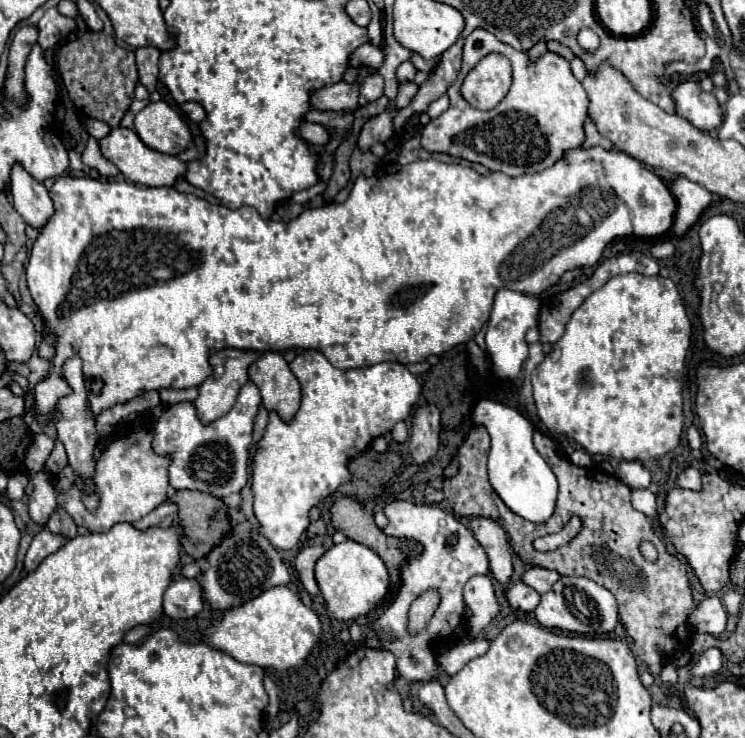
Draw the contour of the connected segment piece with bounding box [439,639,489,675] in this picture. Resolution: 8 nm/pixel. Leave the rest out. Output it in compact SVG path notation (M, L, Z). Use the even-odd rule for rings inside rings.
M471 639L465 643L455 645L453 649L449 649L447 653L443 653L439 657L439 667L447 673L447 675L455 675L457 671L461 671L471 659L481 657L483 653L487 653L489 649L489 641L487 639Z

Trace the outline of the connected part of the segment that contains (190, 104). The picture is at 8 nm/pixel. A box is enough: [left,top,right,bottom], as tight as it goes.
[183,101,205,123]

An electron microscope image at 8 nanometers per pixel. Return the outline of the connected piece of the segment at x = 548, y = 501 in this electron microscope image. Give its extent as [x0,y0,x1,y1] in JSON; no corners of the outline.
[475,401,557,523]

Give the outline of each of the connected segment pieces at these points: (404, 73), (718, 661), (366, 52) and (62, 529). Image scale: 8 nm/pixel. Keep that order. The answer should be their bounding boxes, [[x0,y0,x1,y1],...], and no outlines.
[[397,61,417,81],[691,647,723,677],[349,43,385,69],[47,509,77,539]]

